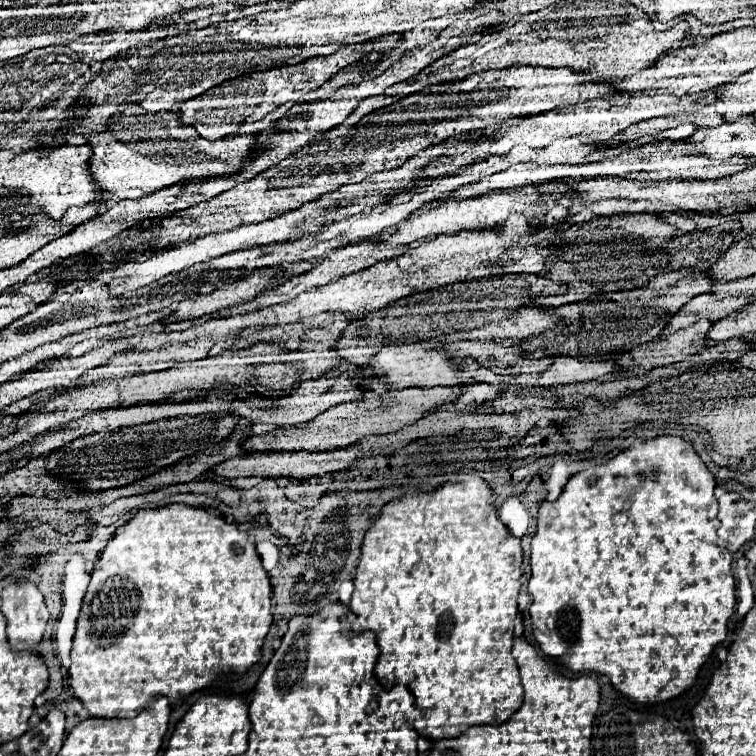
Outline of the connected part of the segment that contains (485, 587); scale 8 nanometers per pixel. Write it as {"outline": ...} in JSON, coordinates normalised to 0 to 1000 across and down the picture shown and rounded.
{"outline":[[[622,628],[619,636],[593,639],[582,647],[577,647],[574,652],[537,655],[537,657],[505,671],[505,681],[500,684],[500,689],[495,692],[489,705],[484,705],[481,718],[479,718],[479,737],[476,737],[476,747],[474,747],[471,763],[468,763],[468,784],[466,784],[466,795],[460,800],[463,808],[474,816],[474,827],[466,827],[466,835],[468,837],[481,837],[481,835],[497,837],[497,851],[500,851],[503,866],[500,866],[497,882],[495,882],[495,893],[500,896],[503,906],[511,911],[532,903],[542,911],[542,917],[548,917],[548,925],[550,925],[548,964],[553,967],[553,972],[571,978],[571,980],[608,975],[624,959],[664,959],[675,951],[677,943],[683,943],[683,938],[688,938],[690,922],[693,922],[693,914],[688,906],[688,893],[685,893],[685,880],[675,864],[677,845],[680,845],[680,837],[677,837],[680,816],[685,811],[683,787],[690,776],[688,761],[693,758],[690,755],[690,724],[688,724],[688,713],[677,710],[675,702],[661,692],[648,663],[651,663],[651,647],[630,628]]]}

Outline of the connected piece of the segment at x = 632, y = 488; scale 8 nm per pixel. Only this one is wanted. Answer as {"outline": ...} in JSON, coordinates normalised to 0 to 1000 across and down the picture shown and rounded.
{"outline":[[[868,578],[860,583],[841,581],[836,594],[815,602],[804,612],[762,626],[749,639],[738,663],[733,665],[720,663],[714,668],[712,700],[704,710],[704,734],[701,734],[704,761],[698,769],[698,782],[704,787],[704,800],[701,800],[704,835],[717,864],[722,869],[735,869],[735,874],[749,885],[754,885],[757,890],[783,888],[783,890],[807,896],[807,903],[812,906],[815,914],[820,914],[828,925],[848,934],[876,933],[886,925],[899,922],[905,914],[910,914],[918,906],[926,882],[937,874],[939,864],[952,851],[960,848],[963,821],[974,803],[974,769],[968,761],[968,731],[947,721],[947,713],[950,713],[947,700],[952,689],[947,684],[950,665],[947,665],[944,644],[947,644],[947,636],[942,626],[934,620],[934,615],[929,612],[929,607],[921,602],[921,597],[910,583],[899,578]]]}

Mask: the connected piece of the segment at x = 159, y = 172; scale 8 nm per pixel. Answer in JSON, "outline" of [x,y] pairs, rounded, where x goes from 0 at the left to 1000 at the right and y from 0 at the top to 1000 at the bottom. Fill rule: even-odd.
{"outline":[[[233,149],[198,152],[151,152],[138,176],[116,181],[124,200],[119,226],[140,253],[159,263],[188,263],[204,253],[243,239],[270,239],[280,234],[304,234],[320,229],[339,200],[336,179],[296,181],[291,187],[267,184],[259,171],[238,165]]]}

